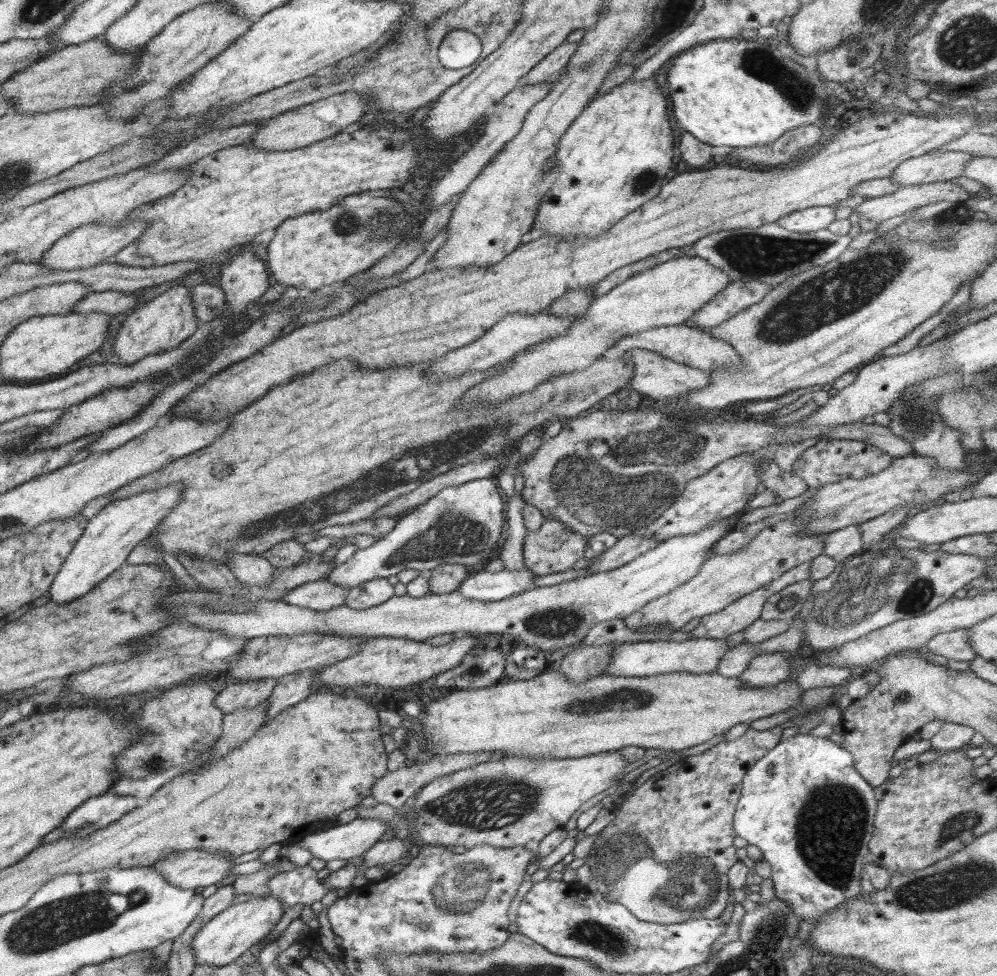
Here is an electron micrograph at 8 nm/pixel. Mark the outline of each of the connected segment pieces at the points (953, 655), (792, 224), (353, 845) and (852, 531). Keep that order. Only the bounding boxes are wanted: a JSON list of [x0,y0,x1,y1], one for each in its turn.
[[923,629,977,662],[778,206,836,232],[298,818,387,861],[822,523,861,562]]

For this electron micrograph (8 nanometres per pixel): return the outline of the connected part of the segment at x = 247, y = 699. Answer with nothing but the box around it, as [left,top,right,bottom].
[214,678,277,715]

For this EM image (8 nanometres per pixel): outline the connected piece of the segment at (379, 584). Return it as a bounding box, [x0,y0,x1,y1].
[347,578,394,610]

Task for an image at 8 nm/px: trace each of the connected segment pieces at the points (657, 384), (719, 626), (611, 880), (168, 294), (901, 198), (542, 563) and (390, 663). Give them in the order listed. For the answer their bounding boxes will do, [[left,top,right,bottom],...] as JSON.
[[620,348,709,400],[689,586,769,639],[585,725,782,924],[114,285,200,364],[852,181,969,226],[523,518,589,576],[316,634,478,690]]

